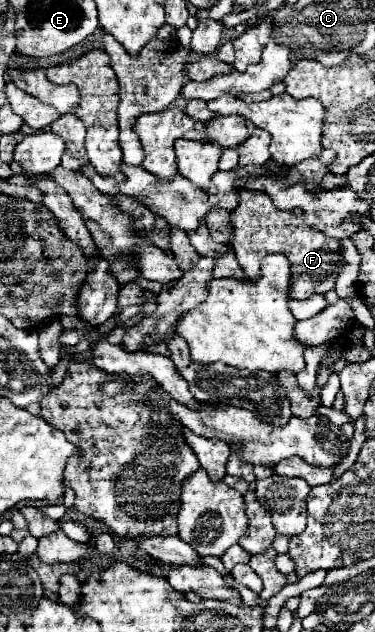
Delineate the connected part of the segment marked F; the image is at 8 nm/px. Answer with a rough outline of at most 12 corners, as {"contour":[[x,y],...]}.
{"contour":[[240,190],[234,248],[258,280],[272,252],[290,256],[292,298],[334,290],[340,240],[278,210],[268,194]]}

